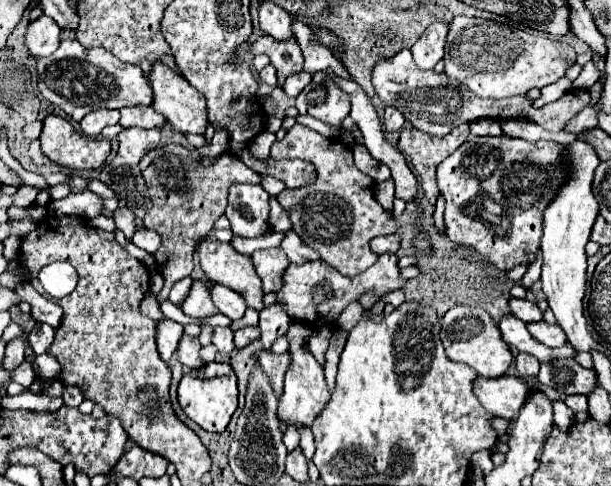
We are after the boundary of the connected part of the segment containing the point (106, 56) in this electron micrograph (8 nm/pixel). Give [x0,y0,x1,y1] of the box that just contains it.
[37,39,153,121]

